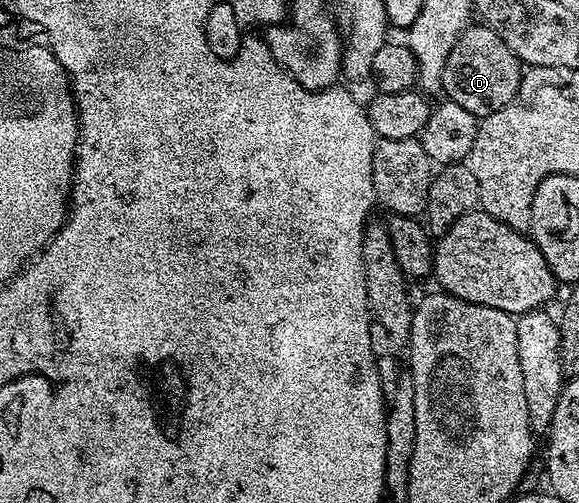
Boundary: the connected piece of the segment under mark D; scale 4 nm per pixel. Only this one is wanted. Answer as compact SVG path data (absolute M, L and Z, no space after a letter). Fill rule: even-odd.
M487 24L476 25L466 27L462 36L458 36L458 44L450 48L450 56L446 56L446 68L442 68L442 90L447 101L462 104L466 112L479 120L517 101L522 63L498 32Z

